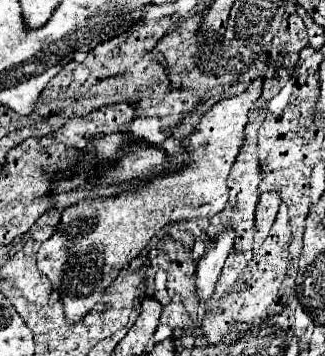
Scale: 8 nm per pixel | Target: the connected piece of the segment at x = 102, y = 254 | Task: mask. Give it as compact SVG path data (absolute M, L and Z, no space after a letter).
M261 78L253 80L249 88L233 98L217 102L197 124L195 132L189 140L185 140L187 150L193 154L193 160L175 170L169 172L155 182L133 190L125 194L117 194L111 198L85 198L79 204L73 204L61 212L61 222L55 230L55 234L45 240L37 252L37 268L41 274L45 274L51 280L51 286L55 292L61 292L61 302L65 310L65 322L73 324L83 320L89 310L101 300L107 286L117 278L119 270L133 262L141 250L149 244L149 240L167 224L171 222L183 222L183 220L199 220L199 218L211 218L219 214L225 208L227 202L227 176L229 170L239 154L239 146L243 144L243 128L247 124L247 112L253 106L253 102L261 96Z

